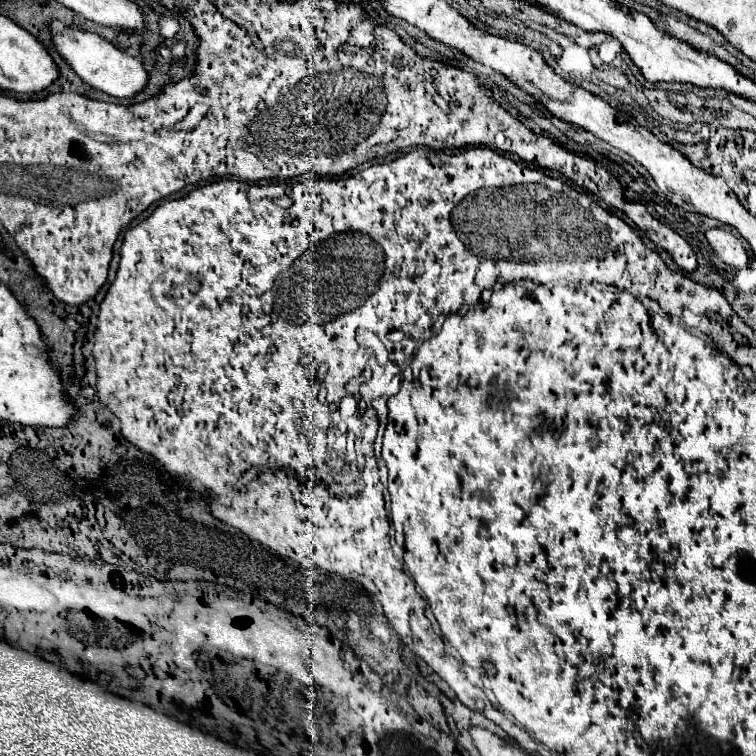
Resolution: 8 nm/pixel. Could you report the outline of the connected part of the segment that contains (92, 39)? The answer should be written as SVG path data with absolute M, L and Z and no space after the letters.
M62 28L60 32L52 32L52 38L54 38L54 46L70 62L74 72L94 90L102 90L116 98L132 98L146 88L148 72L142 60L126 54L122 48L100 38L98 34L76 30L76 28Z

